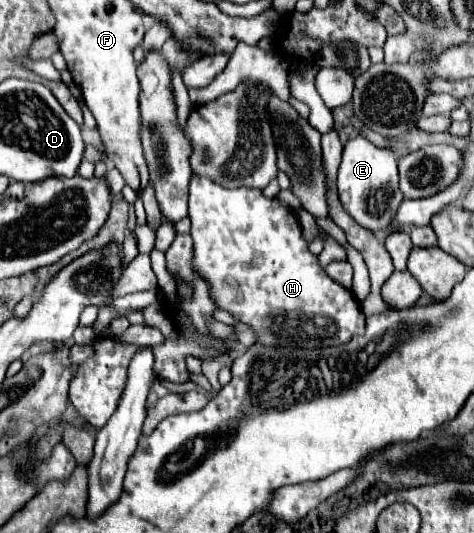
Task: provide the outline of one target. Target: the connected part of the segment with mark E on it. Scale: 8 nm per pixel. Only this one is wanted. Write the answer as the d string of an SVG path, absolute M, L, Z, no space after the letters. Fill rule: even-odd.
M364 136L350 140L344 146L342 164L338 170L338 194L344 210L360 226L368 226L368 230L372 232L388 228L404 198L398 188L398 160L394 152L370 144ZM370 196L374 196L374 204L370 204Z

